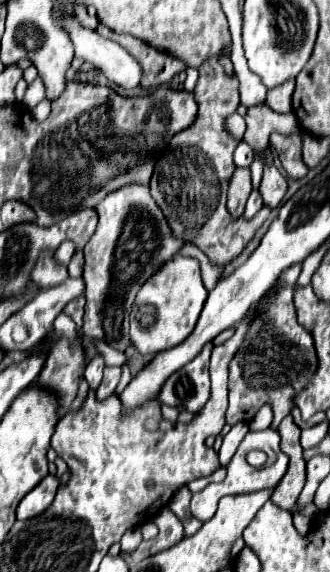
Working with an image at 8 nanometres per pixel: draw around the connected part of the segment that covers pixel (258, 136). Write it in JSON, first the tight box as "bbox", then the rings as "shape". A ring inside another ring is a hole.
{"bbox":[244,103,300,151],"shape":[[[266,103],[249,107],[244,119],[246,121],[244,141],[258,151],[266,149],[268,137],[272,131],[298,131],[300,129],[296,115],[292,111],[278,113],[278,111],[272,111]]]}

